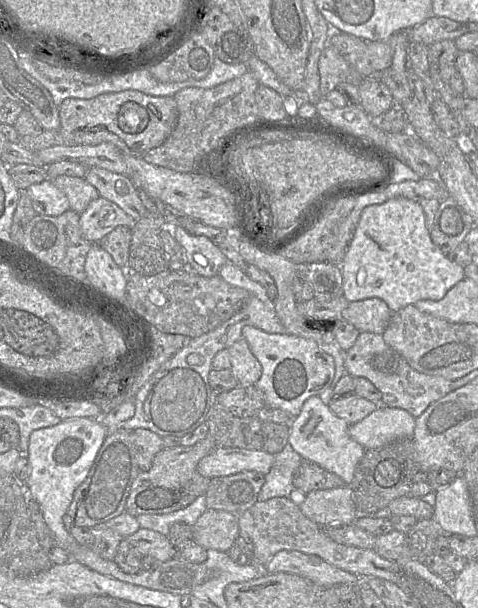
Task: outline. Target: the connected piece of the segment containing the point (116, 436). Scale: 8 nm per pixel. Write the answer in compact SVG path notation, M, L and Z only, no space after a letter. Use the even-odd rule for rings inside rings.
M119 429L108 434L100 447L85 480L75 489L72 502L66 512L72 524L92 528L125 512L125 505L132 485L142 471L137 465L133 434Z

